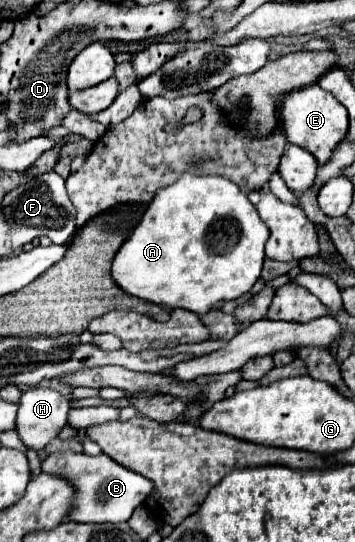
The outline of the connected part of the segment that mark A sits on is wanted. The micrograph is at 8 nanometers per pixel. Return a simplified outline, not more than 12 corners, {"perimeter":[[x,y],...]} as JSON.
{"perimeter":[[228,178],[156,192],[116,254],[132,296],[206,314],[270,230]]}

